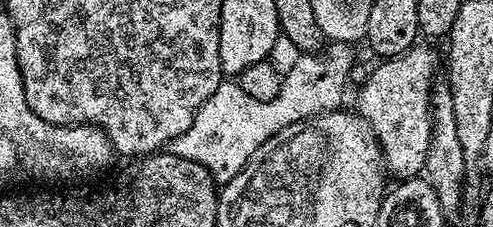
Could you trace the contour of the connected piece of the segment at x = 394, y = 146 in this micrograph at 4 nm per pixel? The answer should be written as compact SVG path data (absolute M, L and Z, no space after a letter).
M417 44L397 58L386 58L374 71L374 76L359 87L360 95L356 98L355 113L364 119L367 127L380 144L384 154L384 164L389 175L397 174L397 179L407 180L417 177L424 170L427 149L430 146L432 130L432 108L430 91L433 89L432 77L436 74L436 54L428 46Z

